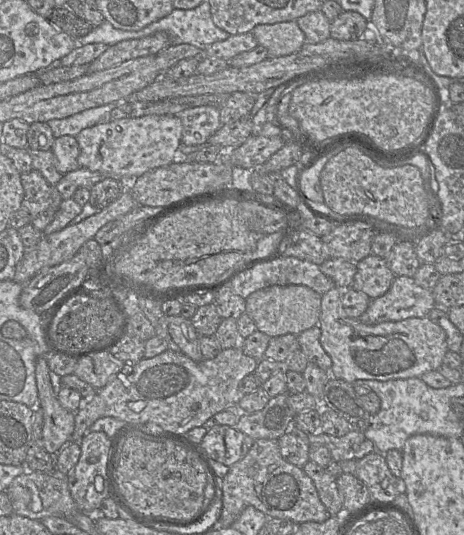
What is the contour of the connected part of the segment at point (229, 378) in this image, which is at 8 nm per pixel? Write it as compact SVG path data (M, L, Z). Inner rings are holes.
M240 346L222 349L212 359L195 362L186 355L167 349L153 358L143 358L136 364L125 364L124 368L102 389L97 390L93 398L85 400L75 412L75 426L71 442L79 443L96 420L114 417L126 422L128 426L155 427L174 435L185 435L192 428L204 426L215 414L228 409L238 409L242 399L239 391L241 380L253 374L258 365L257 359L243 353Z

